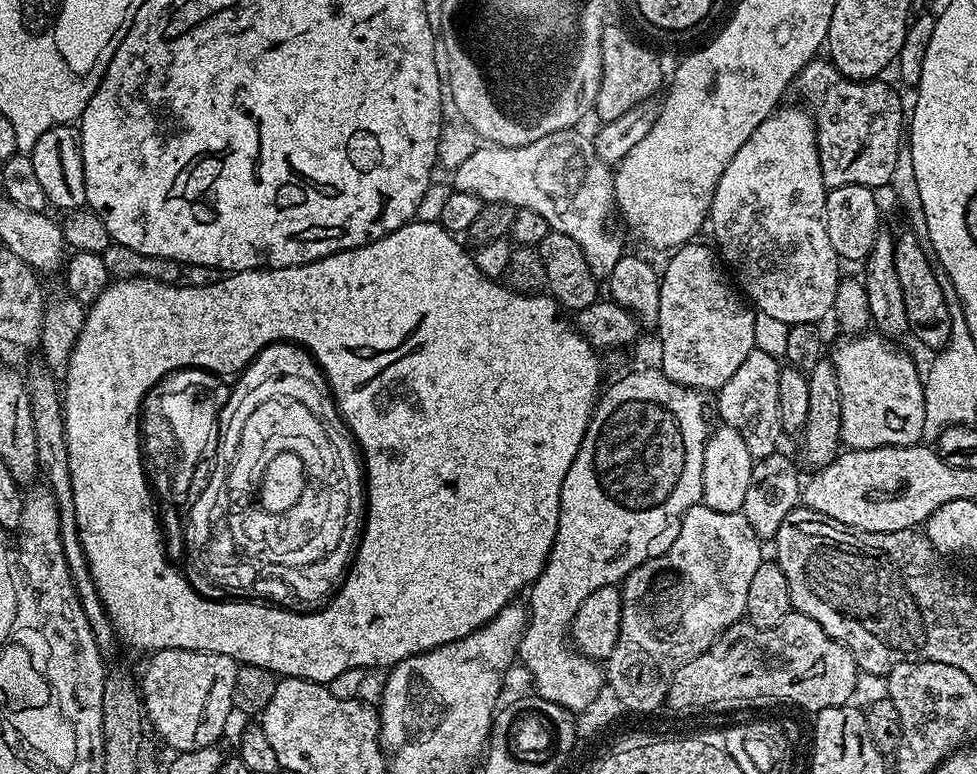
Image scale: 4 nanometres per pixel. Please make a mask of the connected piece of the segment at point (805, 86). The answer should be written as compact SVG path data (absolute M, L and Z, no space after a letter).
M813 58L808 64L804 65L796 75L794 81L794 88L797 88L802 95L808 96L810 111L812 119L816 121L816 145L818 146L818 154L820 155L820 165L822 166L822 178L825 185L829 189L837 188L838 186L846 186L847 184L861 184L873 190L880 190L880 187L888 186L891 182L891 174L894 172L894 166L898 159L898 148L906 136L906 104L900 101L900 96L888 84L883 84L883 79L873 78L871 80L850 80L847 76L843 76L836 69L835 64L829 62L827 59L820 60L821 58Z

